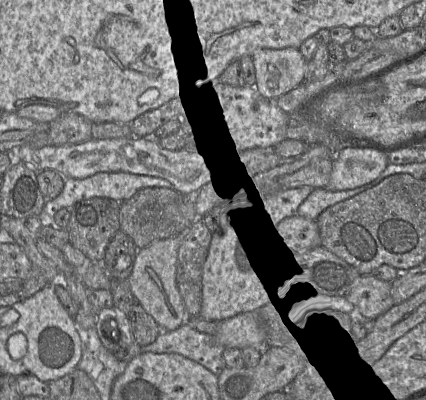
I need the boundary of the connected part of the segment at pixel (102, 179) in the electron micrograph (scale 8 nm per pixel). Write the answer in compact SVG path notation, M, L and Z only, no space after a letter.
M98 172L92 176L82 179L66 178L62 192L56 198L46 201L43 210L38 217L41 220L42 226L54 225L53 217L58 210L62 208L70 208L74 204L86 199L102 197L121 202L130 198L138 190L143 188L171 187L172 185L165 179L126 172Z

